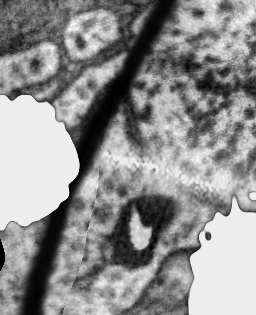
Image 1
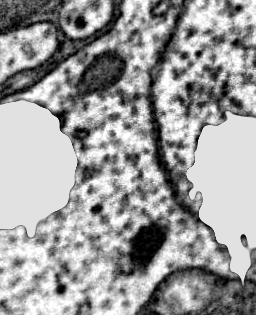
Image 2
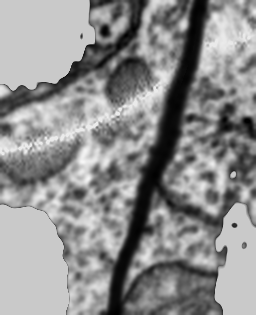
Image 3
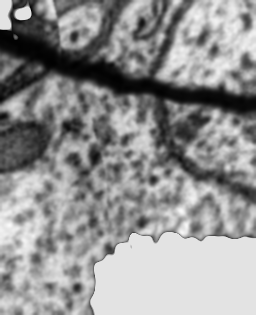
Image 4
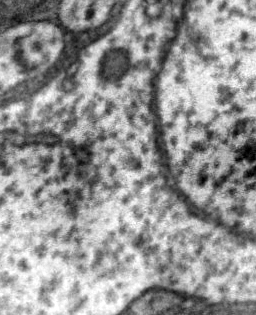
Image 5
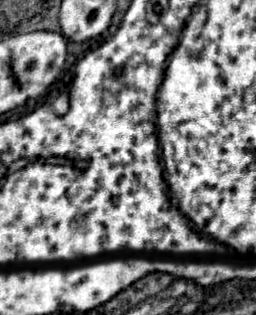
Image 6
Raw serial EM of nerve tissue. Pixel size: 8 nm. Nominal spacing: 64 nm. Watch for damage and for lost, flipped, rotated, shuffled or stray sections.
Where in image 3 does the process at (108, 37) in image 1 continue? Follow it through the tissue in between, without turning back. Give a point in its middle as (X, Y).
(105, 25)

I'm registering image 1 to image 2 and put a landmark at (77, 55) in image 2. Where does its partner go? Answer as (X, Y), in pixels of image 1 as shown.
(86, 76)

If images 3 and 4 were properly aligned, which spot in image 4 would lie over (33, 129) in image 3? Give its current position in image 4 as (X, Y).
(25, 113)

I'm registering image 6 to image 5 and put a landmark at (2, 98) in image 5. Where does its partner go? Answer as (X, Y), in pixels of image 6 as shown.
(2, 115)

